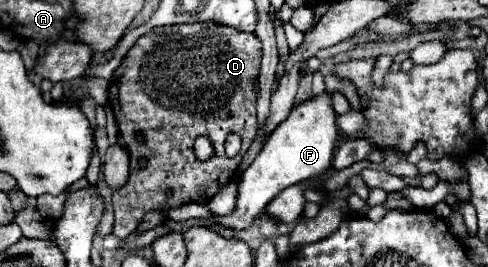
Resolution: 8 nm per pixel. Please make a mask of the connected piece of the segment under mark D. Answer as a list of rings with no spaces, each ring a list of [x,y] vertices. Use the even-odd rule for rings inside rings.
[[[196,22],[196,24],[180,24],[180,26],[160,26],[160,28],[154,28],[150,30],[148,34],[140,36],[136,40],[136,44],[128,50],[126,58],[122,60],[120,68],[116,68],[112,80],[110,80],[110,90],[108,90],[108,100],[110,100],[110,106],[112,106],[112,112],[114,112],[114,118],[116,118],[116,124],[118,124],[118,130],[120,130],[120,136],[124,138],[126,146],[128,146],[128,152],[130,152],[130,176],[128,176],[128,182],[120,188],[120,190],[114,190],[114,196],[112,196],[112,206],[114,206],[114,214],[116,214],[116,222],[114,222],[114,230],[112,234],[120,240],[128,238],[136,228],[138,224],[142,222],[144,214],[150,212],[150,210],[162,210],[162,208],[172,208],[172,206],[180,206],[180,204],[186,204],[186,202],[200,202],[200,204],[206,204],[222,186],[226,186],[250,142],[252,142],[252,136],[256,134],[256,100],[258,100],[258,68],[260,68],[260,60],[262,60],[262,44],[260,40],[250,34],[250,32],[238,32],[238,30],[232,30],[230,26],[222,26],[222,24],[204,24],[204,22]],[[134,130],[136,132],[142,132],[144,136],[144,142],[136,142],[134,140]],[[230,132],[236,132],[240,138],[242,138],[242,148],[240,152],[234,156],[234,158],[226,158],[224,154],[224,140],[226,140],[226,134]],[[200,136],[206,136],[210,142],[212,142],[212,148],[214,148],[214,154],[208,158],[208,160],[198,160],[196,154],[194,154],[194,140],[200,138]]]

